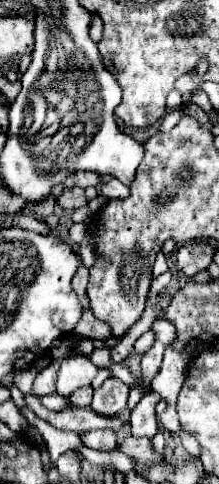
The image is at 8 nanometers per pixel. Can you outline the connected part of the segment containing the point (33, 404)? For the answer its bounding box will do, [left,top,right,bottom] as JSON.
[24,395,126,431]

